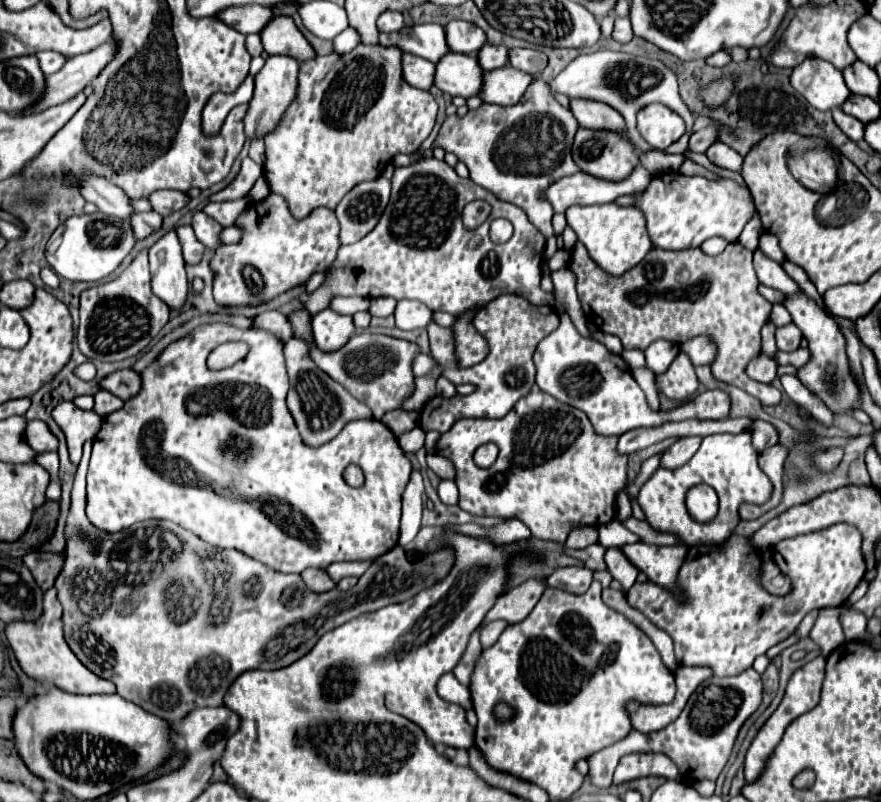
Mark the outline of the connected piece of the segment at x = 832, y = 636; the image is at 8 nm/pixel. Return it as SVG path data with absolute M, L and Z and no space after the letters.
M838 608L820 610L818 620L810 632L810 638L820 646L820 654L824 658L844 642L842 626L838 622Z

